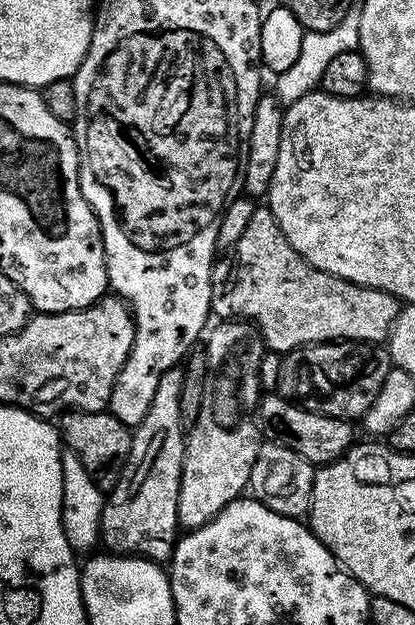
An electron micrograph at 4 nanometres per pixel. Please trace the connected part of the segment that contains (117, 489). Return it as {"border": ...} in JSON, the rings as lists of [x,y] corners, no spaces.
{"border":[[[176,366],[161,374],[153,403],[131,438],[131,449],[123,464],[123,473],[110,489],[109,502],[104,503],[99,523],[101,544],[108,553],[120,556],[141,556],[156,562],[170,561],[179,522],[179,491],[185,454],[185,421],[181,414],[183,368]]]}

